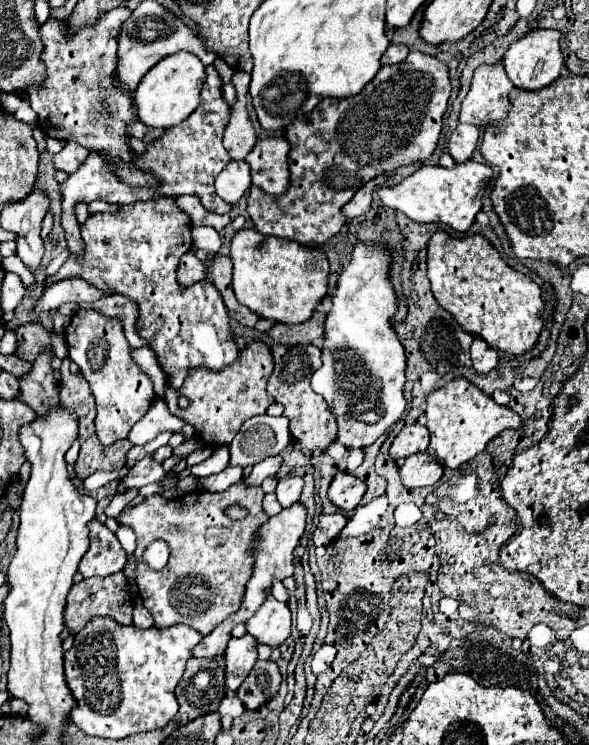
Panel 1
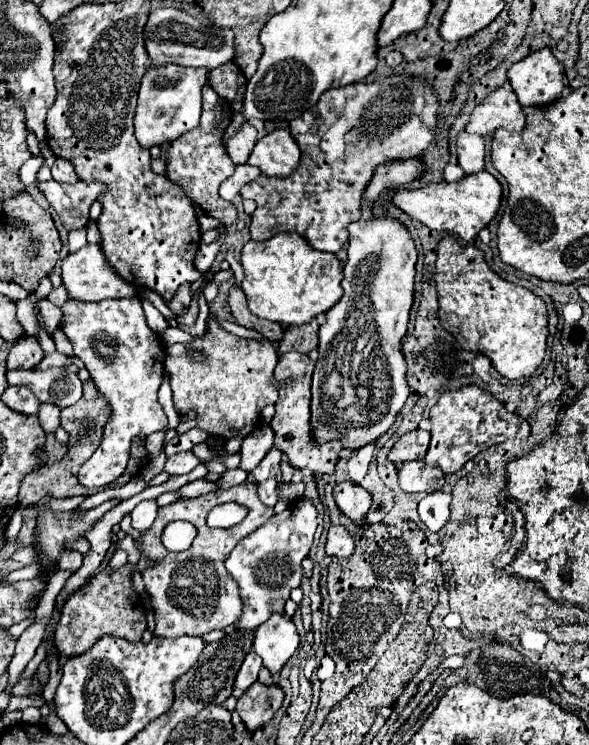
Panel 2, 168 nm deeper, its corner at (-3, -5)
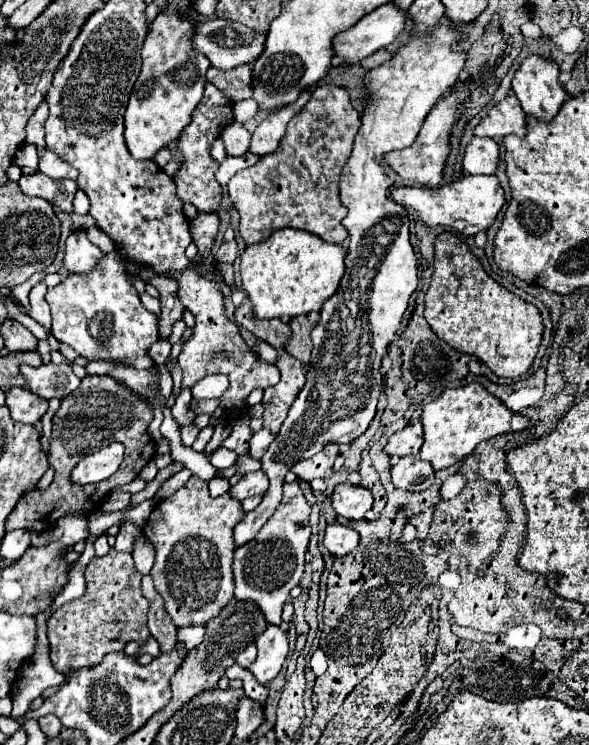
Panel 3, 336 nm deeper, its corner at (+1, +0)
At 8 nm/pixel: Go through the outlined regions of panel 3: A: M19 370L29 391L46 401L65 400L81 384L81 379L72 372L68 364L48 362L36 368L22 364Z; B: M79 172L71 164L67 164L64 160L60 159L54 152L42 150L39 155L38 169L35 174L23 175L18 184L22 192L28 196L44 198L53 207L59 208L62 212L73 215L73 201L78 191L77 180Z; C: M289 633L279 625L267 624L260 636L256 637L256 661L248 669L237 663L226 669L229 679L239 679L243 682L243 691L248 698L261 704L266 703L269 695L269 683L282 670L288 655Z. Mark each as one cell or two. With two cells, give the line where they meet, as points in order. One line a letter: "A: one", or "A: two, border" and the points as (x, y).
A: one
B: two, border (37, 171), (39, 170), (50, 177), (71, 178), (74, 180)
C: two, border (246, 669), (258, 682), (268, 685)

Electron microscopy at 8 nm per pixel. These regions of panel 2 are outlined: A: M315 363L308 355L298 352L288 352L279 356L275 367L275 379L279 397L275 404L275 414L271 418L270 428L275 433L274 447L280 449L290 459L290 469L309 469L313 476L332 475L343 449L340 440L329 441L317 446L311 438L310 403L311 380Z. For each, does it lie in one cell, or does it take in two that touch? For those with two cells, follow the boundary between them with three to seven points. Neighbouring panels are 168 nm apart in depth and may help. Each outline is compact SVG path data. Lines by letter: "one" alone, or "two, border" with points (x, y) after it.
A: one

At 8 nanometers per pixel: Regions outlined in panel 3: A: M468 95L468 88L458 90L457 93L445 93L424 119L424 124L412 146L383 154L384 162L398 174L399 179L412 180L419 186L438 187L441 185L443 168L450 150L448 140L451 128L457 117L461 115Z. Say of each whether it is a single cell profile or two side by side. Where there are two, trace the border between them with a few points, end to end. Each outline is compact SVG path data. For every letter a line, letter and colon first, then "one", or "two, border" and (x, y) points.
A: one

